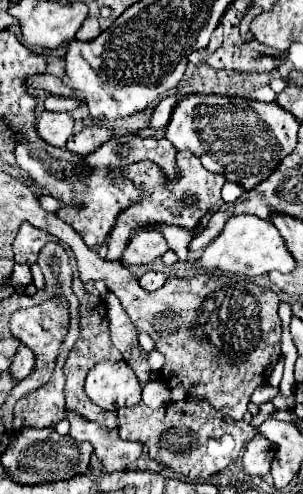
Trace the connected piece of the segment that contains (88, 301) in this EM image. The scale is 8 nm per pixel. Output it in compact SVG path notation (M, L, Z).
M61 243L69 256L70 266L73 273L72 289L76 292L76 295L80 295L80 315L82 315L82 333L80 333L80 339L76 343L76 347L70 351L68 359L66 359L66 365L64 365L64 375L66 375L66 387L64 387L64 397L66 397L66 409L68 411L76 411L78 415L82 415L84 419L88 421L96 421L100 423L102 427L108 427L110 431L112 429L118 429L118 415L112 413L112 411L104 411L100 409L98 405L94 405L86 393L84 393L84 379L86 379L86 373L90 371L90 367L94 367L96 363L100 361L120 361L122 355L112 347L110 343L110 335L108 335L108 317L106 317L106 303L100 299L100 297L94 297L90 293L86 293L84 284L79 278L77 264L73 252L69 252L70 249L66 244Z

